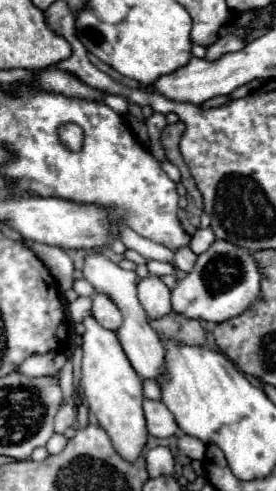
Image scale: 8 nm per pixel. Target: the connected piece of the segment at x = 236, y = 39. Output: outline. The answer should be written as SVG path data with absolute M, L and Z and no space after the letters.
M236 34L222 36L222 38L218 38L212 46L208 46L208 54L206 54L206 58L208 58L208 60L218 60L220 56L224 56L224 54L228 54L228 52L242 50L244 44L246 44L246 40L240 38L240 36L236 36Z

